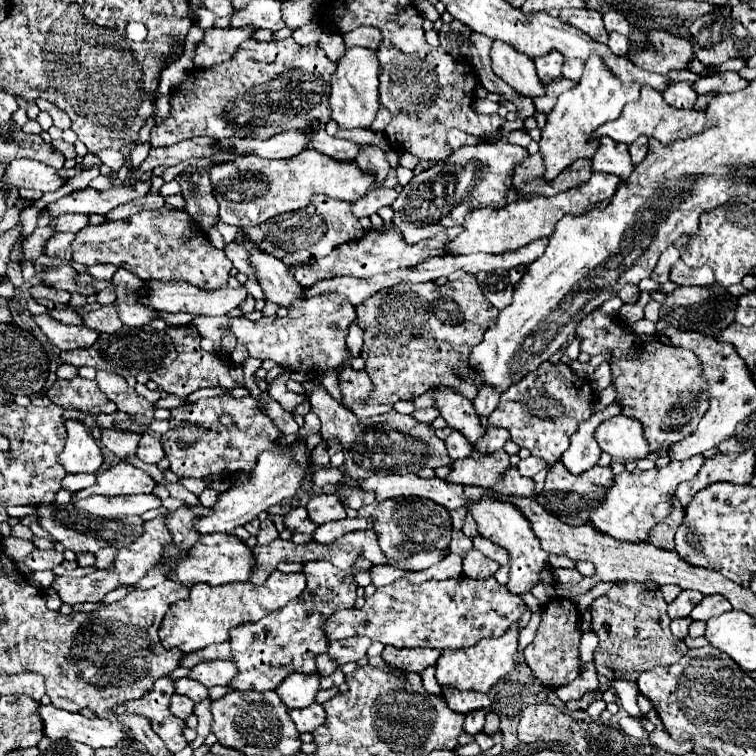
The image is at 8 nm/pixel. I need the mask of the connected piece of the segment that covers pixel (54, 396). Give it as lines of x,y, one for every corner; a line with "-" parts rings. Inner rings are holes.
74,377
74,379
58,379
52,389
48,389
48,399
64,409
80,409
84,413
112,413
116,411
116,405
100,391
96,381

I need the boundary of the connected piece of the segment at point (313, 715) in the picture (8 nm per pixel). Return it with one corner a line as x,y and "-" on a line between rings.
312,703
312,705
304,707
304,709
292,709
290,715
292,715
292,719
294,719
300,733
314,731
318,725
324,723
324,717
326,717
324,707
318,705
318,703

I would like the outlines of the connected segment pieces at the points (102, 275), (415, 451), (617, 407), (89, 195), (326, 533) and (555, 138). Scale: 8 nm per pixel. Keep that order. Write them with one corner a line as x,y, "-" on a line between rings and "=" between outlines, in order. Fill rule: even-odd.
92,265
92,267
78,267
80,271
86,271
86,273
90,273
94,279
100,279
100,281
110,281
112,279
112,275
118,271
118,267
114,267
114,265
=
314,389
310,395
312,413
318,415
322,421
322,443
314,449
314,465
328,467
330,455
326,451
326,441
332,437
340,437
340,443
344,447
344,471
352,479
360,481
372,475
388,475
388,473
406,473
418,471
422,467
442,467
450,465
450,457
446,453
444,441
436,437
436,431
432,425
416,421
412,415
402,415
398,411
388,411
378,417
360,419
350,409
342,407
336,399
332,399
324,389
=
614,401
606,409
592,413
590,419
586,419
586,421
580,423
580,427
572,433
570,447
566,449
566,453
560,459
560,461
564,461
564,465
568,467
568,471
572,471
574,475
578,475
582,471
592,469
598,463
602,451
600,451
600,447
598,447
598,443
594,439
594,431
596,431
596,427
600,423
604,423
604,421
620,415
620,411
622,411
622,403
=
136,181
134,185
120,187
120,189
108,189
108,191
98,191
98,189
86,187
86,189
70,193
68,197
58,199
56,203
50,203
48,209
50,209
52,217
60,217
66,213
84,213
84,215
108,213
122,203
148,195
150,189
152,189
150,181
=
348,517
348,519
342,519
342,521
330,521
330,523
320,525
312,537
318,543
332,543
340,535
344,535
348,531
358,531
358,529
364,529
364,527
368,527
368,521
366,519
362,519
362,517
350,519
=
592,53
586,61
584,75
582,75
578,87
572,91
564,91
558,97
556,107
548,115
548,123
542,129
540,153
546,163
544,179
552,181
560,171
564,171
568,165
572,165
572,161
576,161
580,157
590,159
598,147
598,141
592,137
592,133
600,125
604,125
612,119
618,119
624,105
628,101
636,101
640,97
640,89
642,89
640,83
632,83
632,85
624,87
622,81
608,69
604,59
598,53

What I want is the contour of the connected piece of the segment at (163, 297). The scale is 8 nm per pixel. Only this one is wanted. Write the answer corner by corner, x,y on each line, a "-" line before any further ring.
148,281
152,293
142,299
144,305
152,305
156,309
162,309
166,313
190,313
190,315
226,315
234,307
238,307
246,297
248,289
242,285
238,289
232,289
228,285
220,289
202,289
194,287
190,283
180,283
180,281

